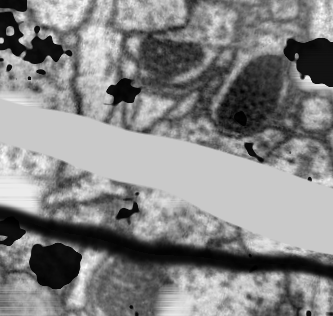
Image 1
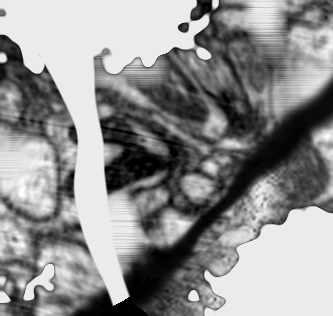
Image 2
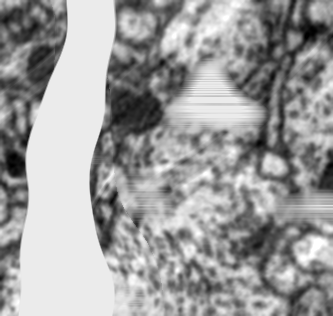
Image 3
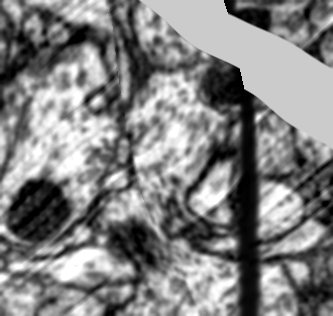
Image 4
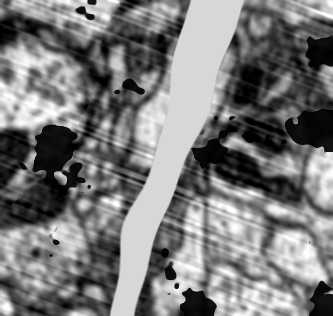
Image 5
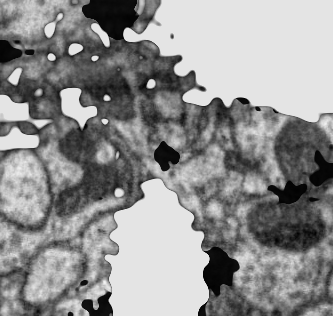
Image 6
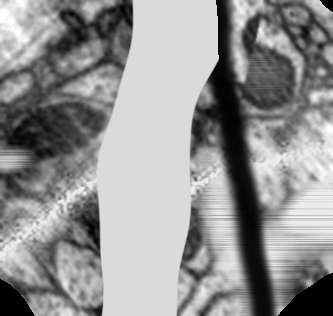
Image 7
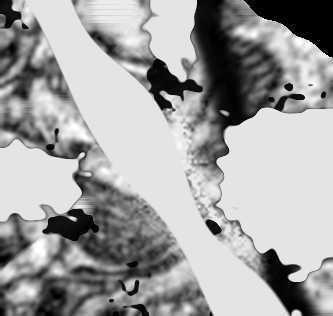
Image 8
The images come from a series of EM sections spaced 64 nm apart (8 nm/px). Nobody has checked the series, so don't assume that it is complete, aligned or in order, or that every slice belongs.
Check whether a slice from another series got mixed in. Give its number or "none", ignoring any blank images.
8

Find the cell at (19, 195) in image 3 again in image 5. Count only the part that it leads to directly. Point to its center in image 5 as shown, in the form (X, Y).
(236, 228)

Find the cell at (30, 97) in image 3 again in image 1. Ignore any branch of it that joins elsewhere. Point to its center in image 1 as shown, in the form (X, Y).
(184, 105)

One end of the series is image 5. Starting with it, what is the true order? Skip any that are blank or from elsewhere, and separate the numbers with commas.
5, 6, 2, 7, 1, 4, 3

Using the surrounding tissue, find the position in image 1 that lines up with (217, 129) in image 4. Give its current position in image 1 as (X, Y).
(198, 109)

